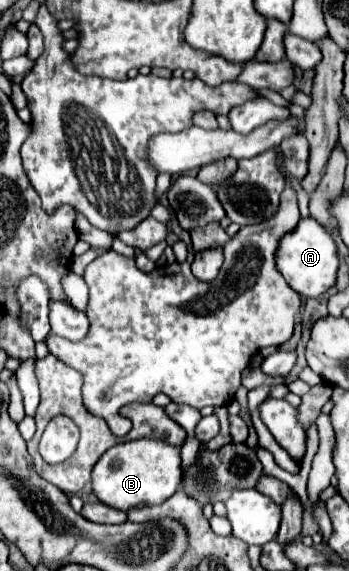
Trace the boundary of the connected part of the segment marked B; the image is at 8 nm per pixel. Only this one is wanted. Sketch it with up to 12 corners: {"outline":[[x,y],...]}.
{"outline":[[161,439],[111,447],[95,497],[119,511],[181,485],[181,449]]}

